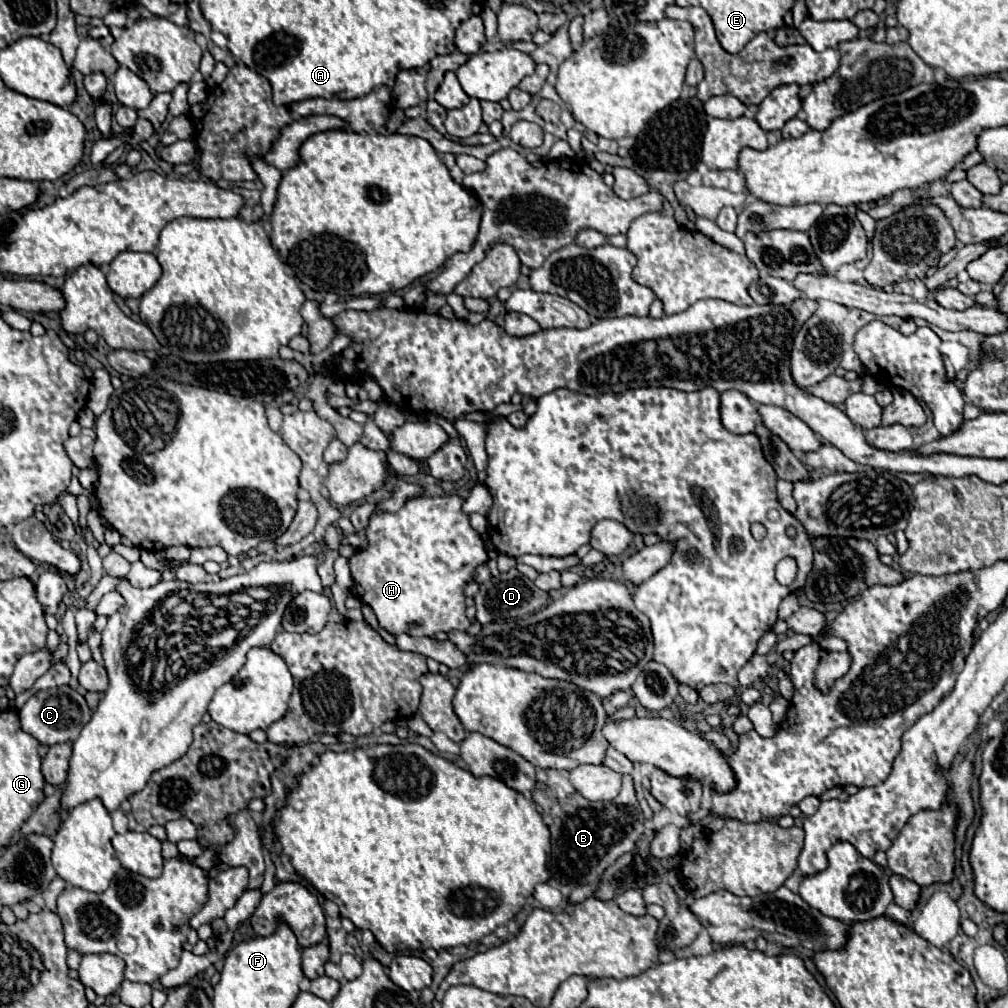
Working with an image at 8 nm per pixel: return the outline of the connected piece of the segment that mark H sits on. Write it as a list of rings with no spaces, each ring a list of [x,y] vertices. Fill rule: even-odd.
[[[425,496],[407,500],[399,512],[393,514],[373,514],[367,526],[369,546],[359,548],[353,558],[349,558],[353,574],[353,592],[363,602],[369,604],[379,624],[391,634],[411,634],[411,636],[433,636],[435,632],[467,630],[469,618],[465,616],[463,586],[473,580],[475,568],[485,564],[487,552],[479,534],[471,528],[469,516],[461,510],[463,498],[459,496]]]

